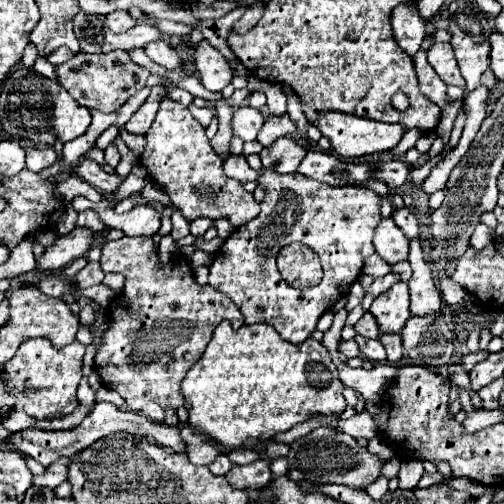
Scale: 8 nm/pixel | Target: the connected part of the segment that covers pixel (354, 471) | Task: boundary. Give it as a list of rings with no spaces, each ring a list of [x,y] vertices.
[[[320,426],[320,428],[312,430],[310,434],[294,440],[290,444],[290,452],[286,458],[288,458],[286,476],[290,480],[294,480],[296,484],[300,484],[304,480],[314,486],[344,484],[344,486],[358,488],[358,490],[364,490],[376,478],[380,478],[382,466],[386,464],[386,460],[382,460],[380,456],[370,454],[368,448],[358,446],[352,436],[348,436],[344,432],[334,432],[328,426]]]

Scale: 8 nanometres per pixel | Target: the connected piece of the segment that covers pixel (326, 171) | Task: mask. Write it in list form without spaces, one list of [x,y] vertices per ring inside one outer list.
[[[308,150],[296,172],[332,186],[344,186],[344,184],[348,186],[350,182],[368,180],[374,174],[372,164],[346,162],[322,150]]]

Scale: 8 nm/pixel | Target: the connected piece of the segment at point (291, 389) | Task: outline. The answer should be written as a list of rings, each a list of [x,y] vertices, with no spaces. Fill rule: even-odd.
[[[222,322],[202,358],[182,380],[182,394],[186,398],[184,406],[190,414],[188,422],[226,448],[248,446],[254,440],[266,442],[274,434],[286,432],[312,416],[338,416],[346,410],[342,390],[344,384],[338,378],[338,370],[332,364],[328,350],[318,340],[308,338],[304,344],[292,344],[282,340],[270,324],[244,324],[234,332],[230,322]]]

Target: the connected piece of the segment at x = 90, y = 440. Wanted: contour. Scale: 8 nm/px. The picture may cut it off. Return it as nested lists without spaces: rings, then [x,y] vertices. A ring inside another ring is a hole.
[[[98,402],[96,408],[92,410],[92,414],[88,414],[84,418],[84,422],[74,428],[74,430],[66,430],[66,432],[46,432],[46,430],[38,430],[38,428],[30,428],[30,430],[22,430],[18,432],[16,436],[10,436],[8,442],[16,444],[16,448],[20,448],[22,452],[26,452],[28,456],[32,456],[34,460],[38,460],[44,468],[50,466],[54,460],[66,456],[66,458],[72,458],[74,454],[78,454],[80,450],[88,448],[90,444],[94,444],[96,440],[104,438],[104,436],[110,436],[110,434],[130,434],[130,436],[150,436],[156,440],[156,444],[160,446],[166,446],[166,448],[172,448],[174,452],[178,454],[184,454],[186,452],[186,442],[182,440],[180,436],[180,430],[176,426],[166,426],[166,424],[158,424],[158,422],[152,422],[148,420],[144,414],[138,414],[138,412],[122,412],[118,410],[114,404],[110,402]]]

